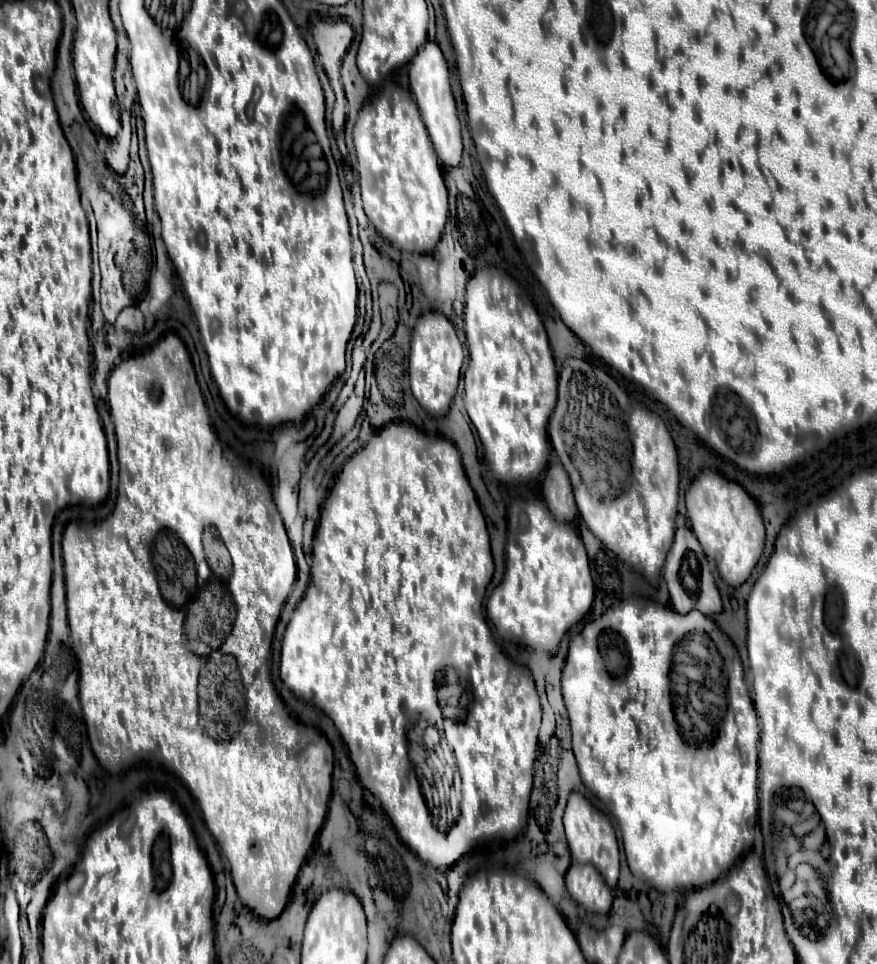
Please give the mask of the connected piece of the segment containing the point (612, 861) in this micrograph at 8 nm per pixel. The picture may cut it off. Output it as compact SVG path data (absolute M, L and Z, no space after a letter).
M571 793L565 815L563 815L563 825L565 825L565 835L567 843L571 849L571 857L577 863L593 863L603 877L607 877L607 885L615 887L619 879L619 843L615 837L615 829L611 821L599 813L581 793Z

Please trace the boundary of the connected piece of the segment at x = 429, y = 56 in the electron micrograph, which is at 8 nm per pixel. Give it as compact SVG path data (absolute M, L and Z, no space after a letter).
M427 41L413 57L411 67L409 67L409 87L423 113L423 121L427 125L429 137L433 141L433 147L437 151L441 165L443 167L457 165L461 161L463 153L461 125L459 125L459 117L457 117L457 109L455 109L453 91L451 91L449 65L447 65L447 59L445 59L441 47L435 41Z

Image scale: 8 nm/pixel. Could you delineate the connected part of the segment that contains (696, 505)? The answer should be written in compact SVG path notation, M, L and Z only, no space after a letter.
M703 469L687 489L687 519L703 551L717 563L725 583L739 587L757 565L765 545L765 525L753 497L735 481L713 469Z

